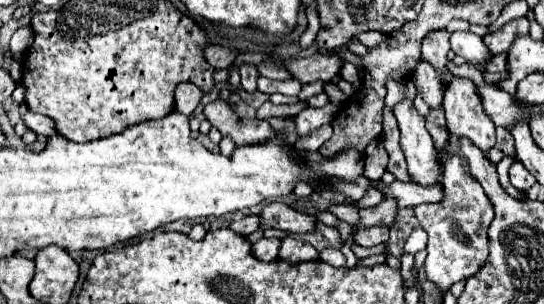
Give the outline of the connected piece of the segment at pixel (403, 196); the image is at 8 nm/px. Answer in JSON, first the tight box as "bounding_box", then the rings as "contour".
{"bounding_box":[375,180,445,208],"contour":[[[395,180],[391,186],[379,186],[379,184],[375,184],[375,186],[383,194],[395,194],[401,208],[403,206],[417,206],[417,204],[437,204],[437,202],[443,202],[443,198],[445,198],[441,184],[419,186],[415,182]]]}

